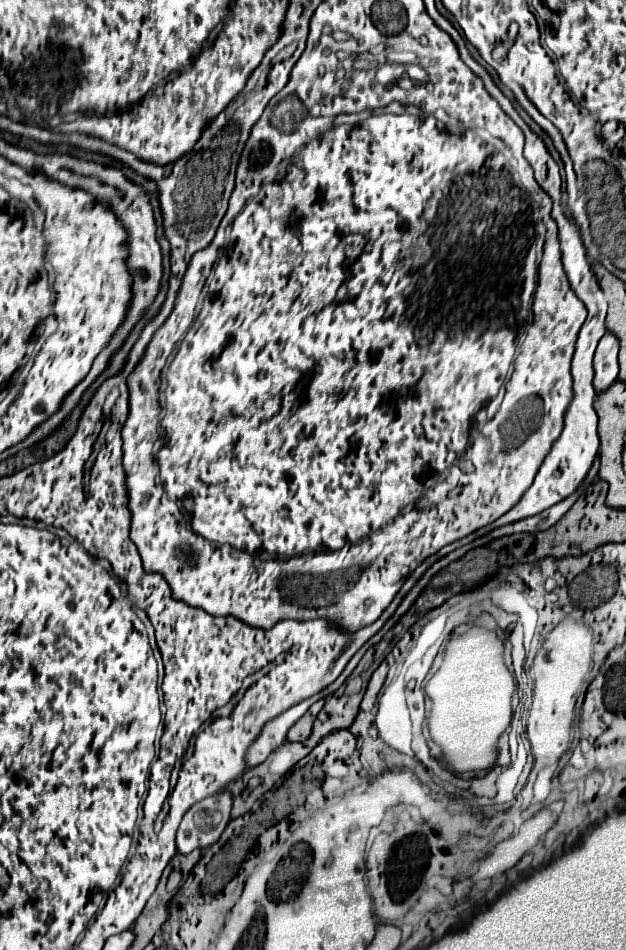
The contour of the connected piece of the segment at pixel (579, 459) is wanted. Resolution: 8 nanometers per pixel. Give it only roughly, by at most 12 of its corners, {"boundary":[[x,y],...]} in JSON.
{"boundary":[[561,433],[511,511],[471,539],[545,511],[585,479],[597,433]]}

